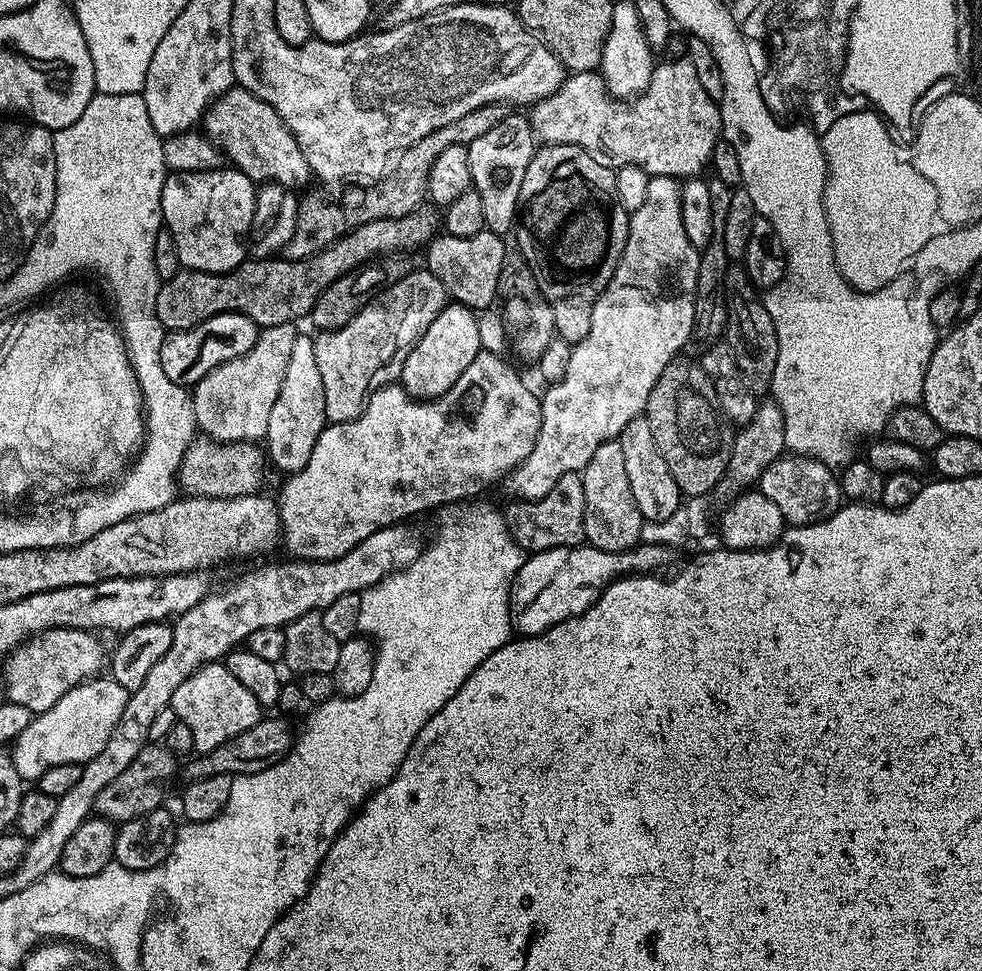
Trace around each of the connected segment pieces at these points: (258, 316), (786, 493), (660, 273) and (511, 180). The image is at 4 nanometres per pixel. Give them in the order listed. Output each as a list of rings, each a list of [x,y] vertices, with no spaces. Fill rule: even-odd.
[[[415,210],[402,217],[349,227],[329,248],[324,248],[310,258],[248,258],[233,272],[219,274],[181,270],[174,278],[161,283],[156,317],[168,332],[193,328],[223,312],[240,312],[250,317],[260,328],[299,321],[299,316],[307,317],[316,299],[346,273],[355,272],[357,268],[377,258],[412,254],[408,252],[431,244],[438,232],[438,216],[437,213],[435,216],[432,212],[422,211]]]
[[[785,454],[766,466],[758,481],[758,491],[766,494],[778,510],[782,510],[785,525],[817,524],[833,516],[842,507],[842,493],[837,473],[809,456]]]
[[[675,176],[648,177],[646,202],[631,213],[622,258],[594,306],[590,334],[586,334],[582,342],[572,345],[564,377],[556,384],[547,385],[548,393],[543,393],[540,402],[542,422],[534,450],[530,450],[528,457],[510,473],[510,481],[516,487],[515,495],[523,501],[543,498],[564,474],[580,474],[598,446],[620,437],[622,430],[626,430],[626,422],[644,414],[650,390],[654,390],[662,370],[679,357],[676,355],[683,350],[684,343],[693,339],[701,249],[695,248],[690,238],[686,238],[681,187],[681,181]]]
[[[509,114],[486,134],[475,138],[468,145],[472,186],[482,198],[482,214],[486,217],[487,231],[504,238],[513,231],[518,220],[518,205],[522,178],[526,178],[526,166],[530,166],[538,144],[527,115]]]

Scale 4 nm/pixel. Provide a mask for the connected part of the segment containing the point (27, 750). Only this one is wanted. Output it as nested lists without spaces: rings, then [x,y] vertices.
[[[93,678],[85,680],[77,688],[72,688],[50,710],[33,715],[30,726],[18,734],[10,751],[14,770],[18,770],[21,781],[39,781],[50,766],[62,766],[62,762],[85,764],[114,734],[114,726],[118,726],[118,718],[122,718],[122,710],[126,710],[128,691],[111,678]]]

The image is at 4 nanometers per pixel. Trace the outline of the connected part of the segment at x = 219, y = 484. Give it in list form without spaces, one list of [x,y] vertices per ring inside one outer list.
[[[196,438],[186,450],[178,471],[179,487],[189,496],[209,496],[233,500],[239,496],[255,496],[264,484],[266,456],[256,442],[225,442]]]

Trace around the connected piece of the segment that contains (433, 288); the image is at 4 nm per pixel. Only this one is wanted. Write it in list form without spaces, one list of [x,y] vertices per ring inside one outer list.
[[[413,270],[369,300],[353,320],[346,322],[346,326],[315,337],[314,358],[322,373],[328,424],[341,424],[358,418],[377,390],[399,381],[408,351],[428,329],[430,322],[438,318],[449,300],[444,284],[434,273]]]

